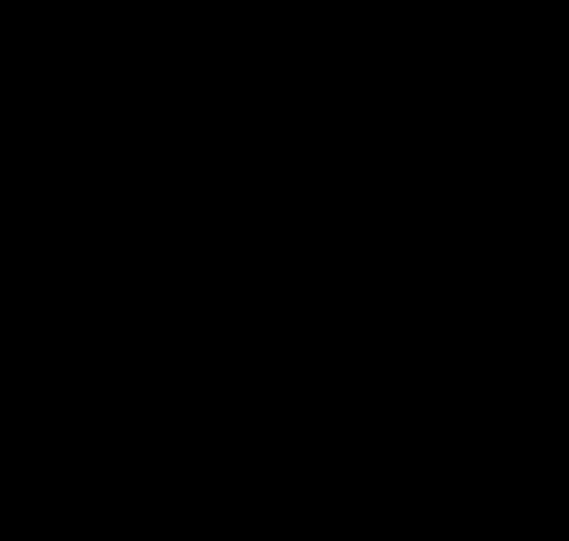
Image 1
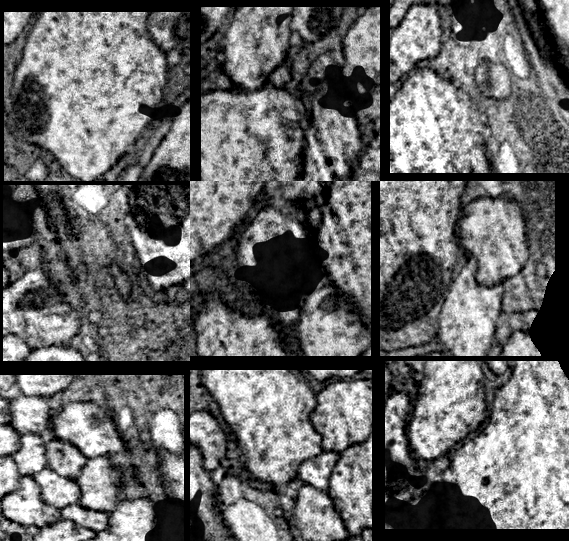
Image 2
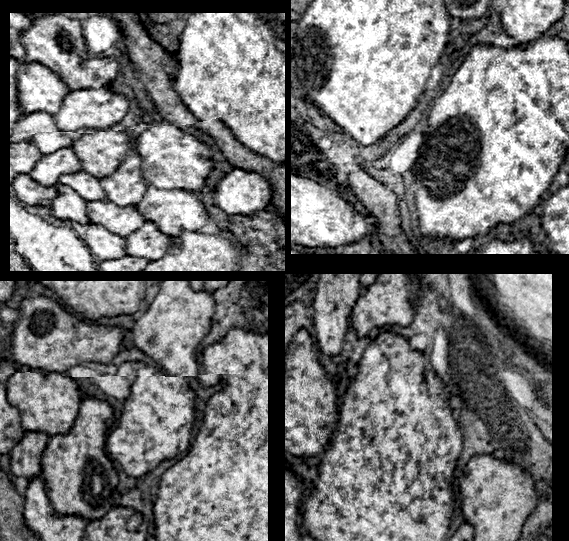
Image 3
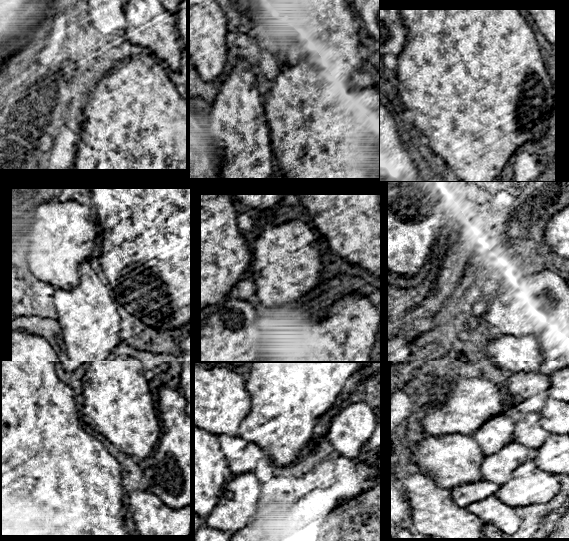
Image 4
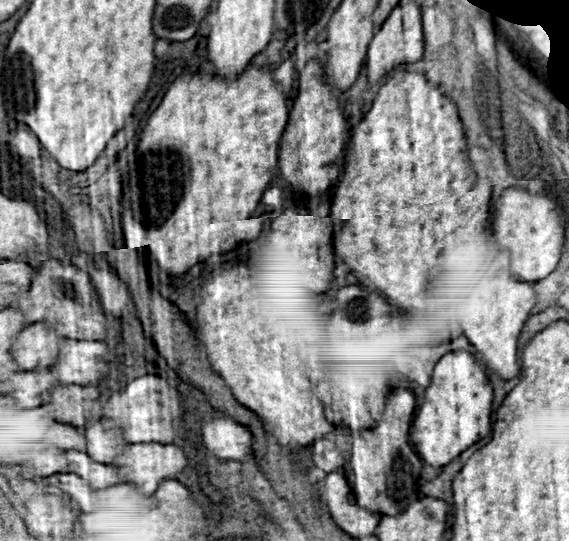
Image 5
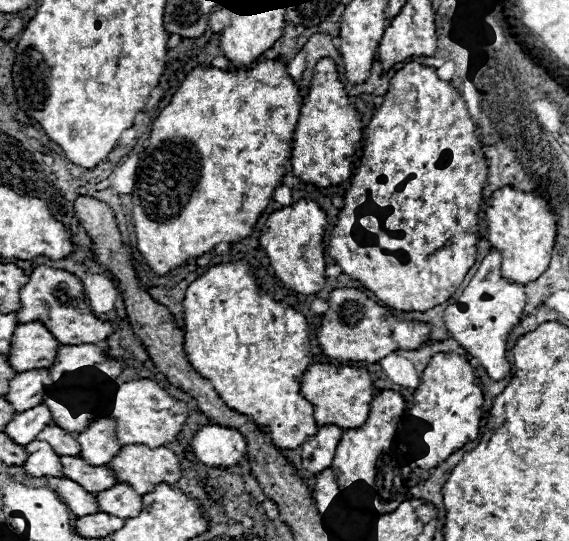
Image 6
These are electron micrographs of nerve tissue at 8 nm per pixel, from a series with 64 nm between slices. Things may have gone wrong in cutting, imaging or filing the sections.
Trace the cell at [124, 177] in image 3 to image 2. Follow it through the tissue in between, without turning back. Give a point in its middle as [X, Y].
[64, 458]

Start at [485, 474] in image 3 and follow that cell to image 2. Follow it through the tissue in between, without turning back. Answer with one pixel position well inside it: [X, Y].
[494, 230]

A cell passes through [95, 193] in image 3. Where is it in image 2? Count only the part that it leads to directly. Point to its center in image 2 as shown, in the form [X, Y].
[31, 459]

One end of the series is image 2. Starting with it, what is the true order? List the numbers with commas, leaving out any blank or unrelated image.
2, 4, 5, 6, 3

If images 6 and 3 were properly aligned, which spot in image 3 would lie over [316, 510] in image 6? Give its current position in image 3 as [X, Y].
[25, 520]

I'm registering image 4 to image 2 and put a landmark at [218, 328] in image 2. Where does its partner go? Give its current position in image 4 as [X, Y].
[345, 342]

